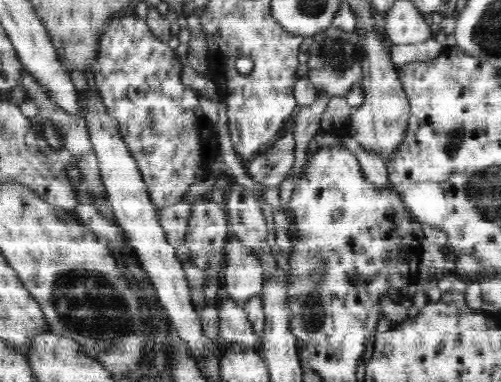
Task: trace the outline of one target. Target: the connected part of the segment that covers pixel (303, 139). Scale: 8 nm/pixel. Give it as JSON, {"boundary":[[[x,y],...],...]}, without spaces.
{"boundary":[[[325,94],[317,95],[315,102],[309,106],[301,106],[296,116],[295,126],[292,133],[295,139],[295,160],[290,175],[297,176],[297,172],[304,168],[305,156],[307,156],[307,145],[313,137],[321,131],[320,116],[325,112],[329,98]]]}

